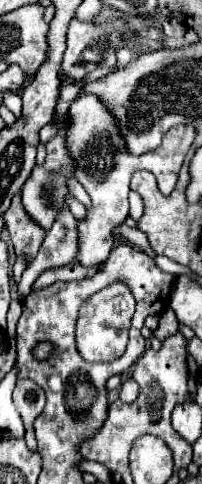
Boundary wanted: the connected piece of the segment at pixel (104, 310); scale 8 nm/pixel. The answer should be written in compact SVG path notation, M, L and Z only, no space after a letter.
M111 283L99 293L87 297L79 309L77 331L75 331L79 355L89 363L109 363L121 357L127 347L133 313L135 313L135 299L127 289L127 285L123 283Z

